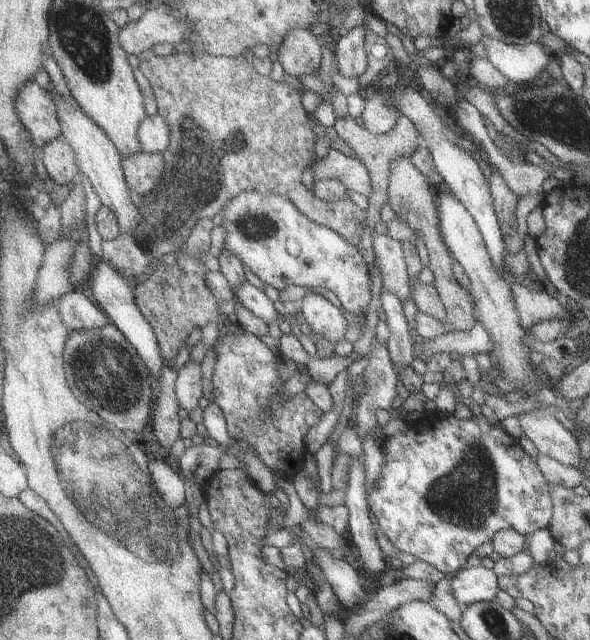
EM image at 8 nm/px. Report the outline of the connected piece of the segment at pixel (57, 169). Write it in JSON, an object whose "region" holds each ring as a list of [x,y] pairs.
{"region":[[[63,137],[49,142],[42,149],[43,162],[58,185],[72,187],[81,173],[76,150]]]}

